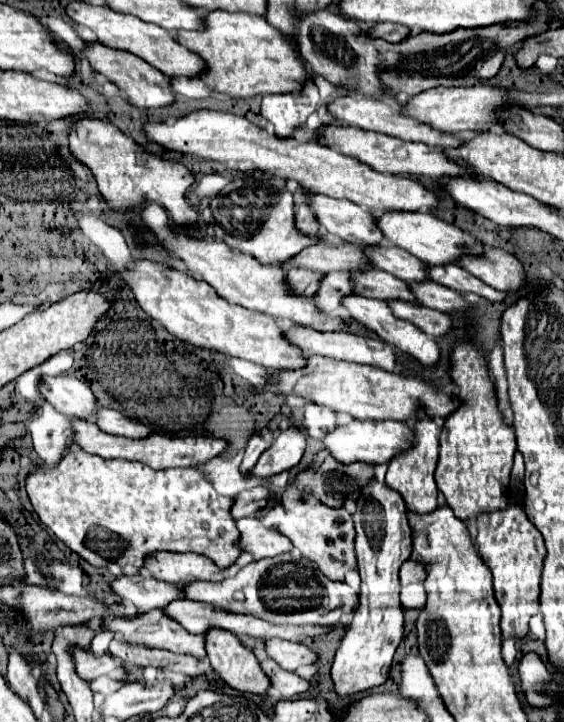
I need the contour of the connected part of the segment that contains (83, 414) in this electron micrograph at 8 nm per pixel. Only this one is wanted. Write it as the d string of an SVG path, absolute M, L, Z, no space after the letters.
M72 375L42 377L40 393L62 415L90 421L96 411L96 397L92 389Z

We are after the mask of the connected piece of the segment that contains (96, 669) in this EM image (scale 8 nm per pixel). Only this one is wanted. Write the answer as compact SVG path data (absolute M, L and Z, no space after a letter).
M74 649L74 663L76 663L76 673L82 675L82 679L92 681L100 675L118 679L118 681L132 681L132 677L126 673L124 665L118 665L118 661L114 661L110 655L94 655L92 651L82 651L82 649Z

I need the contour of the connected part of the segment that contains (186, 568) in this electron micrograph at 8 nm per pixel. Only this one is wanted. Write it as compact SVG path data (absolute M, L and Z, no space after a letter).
M158 553L152 559L146 559L146 569L160 581L178 583L186 577L210 579L210 575L222 571L204 555L194 553Z

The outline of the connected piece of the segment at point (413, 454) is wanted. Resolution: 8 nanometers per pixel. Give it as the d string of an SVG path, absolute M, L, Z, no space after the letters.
M424 413L412 421L412 429L416 435L414 447L402 451L388 463L388 473L386 473L386 485L394 491L398 491L408 507L408 511L426 515L434 509L438 509L438 487L434 481L434 469L436 469L436 459L438 459L438 425L434 419L428 419Z

